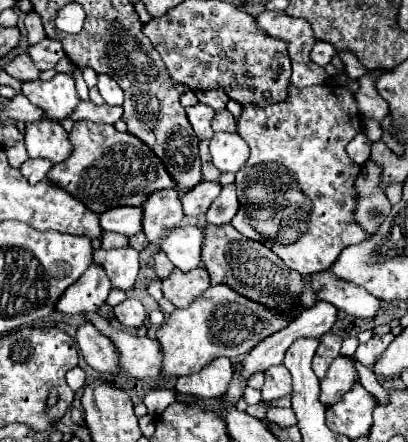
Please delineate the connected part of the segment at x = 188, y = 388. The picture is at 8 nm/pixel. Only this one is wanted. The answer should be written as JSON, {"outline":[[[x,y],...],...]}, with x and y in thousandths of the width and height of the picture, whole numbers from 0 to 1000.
{"outline":[[[534,808],[485,844],[436,853],[431,885],[471,889],[485,898],[549,898],[559,871],[569,867],[574,830],[559,808]]]}

